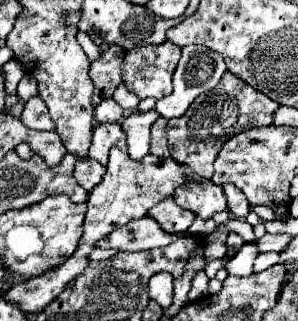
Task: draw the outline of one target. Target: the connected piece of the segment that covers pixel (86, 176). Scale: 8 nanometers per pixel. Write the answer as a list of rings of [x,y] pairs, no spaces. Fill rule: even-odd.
[[[77,157],[73,177],[75,177],[75,181],[77,181],[83,189],[91,191],[91,189],[103,179],[103,173],[105,173],[105,167],[103,167],[99,161],[93,161],[93,159],[89,159],[89,157],[87,157],[87,159]]]

